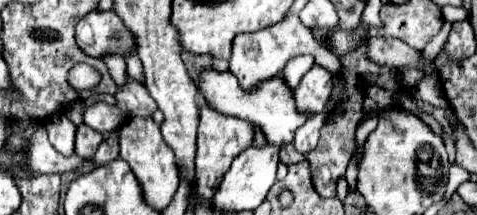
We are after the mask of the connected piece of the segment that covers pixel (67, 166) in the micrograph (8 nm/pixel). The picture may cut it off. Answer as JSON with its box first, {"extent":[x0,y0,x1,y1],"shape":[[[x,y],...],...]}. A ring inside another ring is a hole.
{"extent":[29,128,73,174],"shape":[[[39,128],[33,144],[29,148],[29,168],[37,174],[51,174],[51,172],[69,172],[73,170],[73,156],[61,156],[47,140],[47,130]]]}

